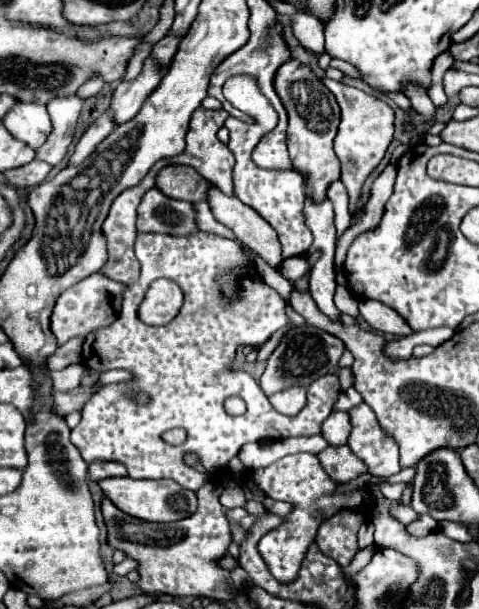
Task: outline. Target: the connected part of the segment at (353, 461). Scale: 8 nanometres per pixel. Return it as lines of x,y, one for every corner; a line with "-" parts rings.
328,446
328,450
322,450
318,454
318,460
322,462
328,476
340,484
350,478
356,478
358,474
364,474
368,470
364,466
364,462
358,456
354,456
348,446
338,446
338,448

